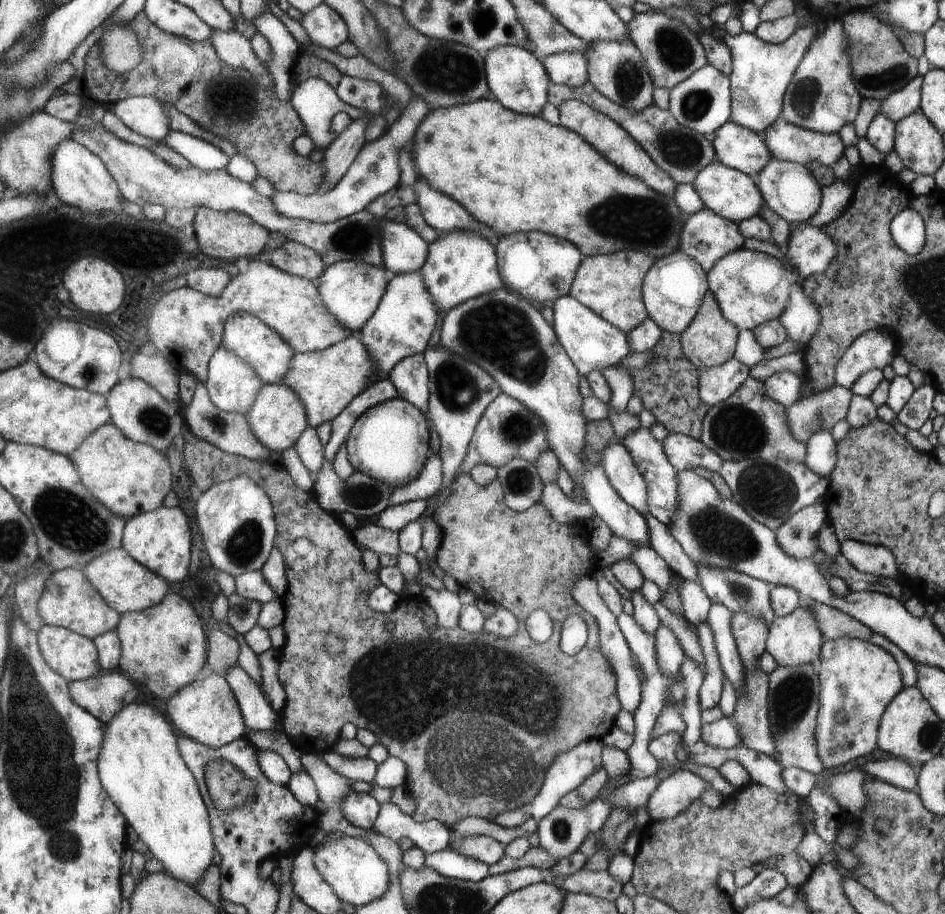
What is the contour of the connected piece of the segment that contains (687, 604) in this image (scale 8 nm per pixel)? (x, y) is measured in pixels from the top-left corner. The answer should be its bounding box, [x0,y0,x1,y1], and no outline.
[680,578,711,625]

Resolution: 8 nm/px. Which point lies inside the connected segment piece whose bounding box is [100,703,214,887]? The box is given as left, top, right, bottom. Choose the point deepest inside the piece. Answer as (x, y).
(141, 765)

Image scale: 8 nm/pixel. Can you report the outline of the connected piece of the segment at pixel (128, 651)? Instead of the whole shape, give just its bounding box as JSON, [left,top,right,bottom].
[118,592,207,700]

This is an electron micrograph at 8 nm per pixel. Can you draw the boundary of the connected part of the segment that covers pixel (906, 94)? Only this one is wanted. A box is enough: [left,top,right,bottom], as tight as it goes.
[879,75,922,124]

